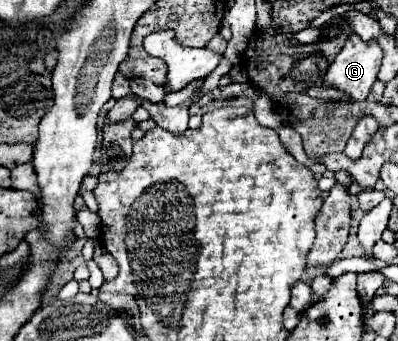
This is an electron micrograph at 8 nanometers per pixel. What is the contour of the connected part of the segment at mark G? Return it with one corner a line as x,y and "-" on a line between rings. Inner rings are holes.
352,32
326,72
326,86
346,92
352,100
364,100
376,82
380,60
380,44
376,40
364,42

